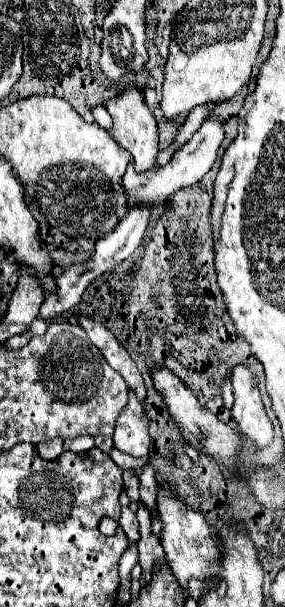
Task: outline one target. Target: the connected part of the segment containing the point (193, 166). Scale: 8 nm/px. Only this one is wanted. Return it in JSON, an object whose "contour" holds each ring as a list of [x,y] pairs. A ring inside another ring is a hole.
{"contour":[[[210,118],[202,124],[202,128],[196,132],[196,136],[192,136],[192,140],[182,146],[180,152],[176,152],[176,156],[170,160],[170,164],[158,168],[158,170],[148,170],[148,172],[142,172],[138,174],[134,170],[134,166],[130,164],[128,166],[128,172],[124,174],[122,178],[122,184],[124,184],[124,190],[126,190],[126,196],[128,196],[128,202],[134,204],[134,202],[142,202],[142,204],[160,204],[164,202],[168,196],[172,196],[174,192],[182,190],[182,188],[188,188],[188,186],[194,186],[198,184],[206,172],[212,168],[212,164],[216,162],[216,156],[218,156],[218,148],[222,144],[226,136],[226,130],[224,130],[224,124],[216,118]]]}

